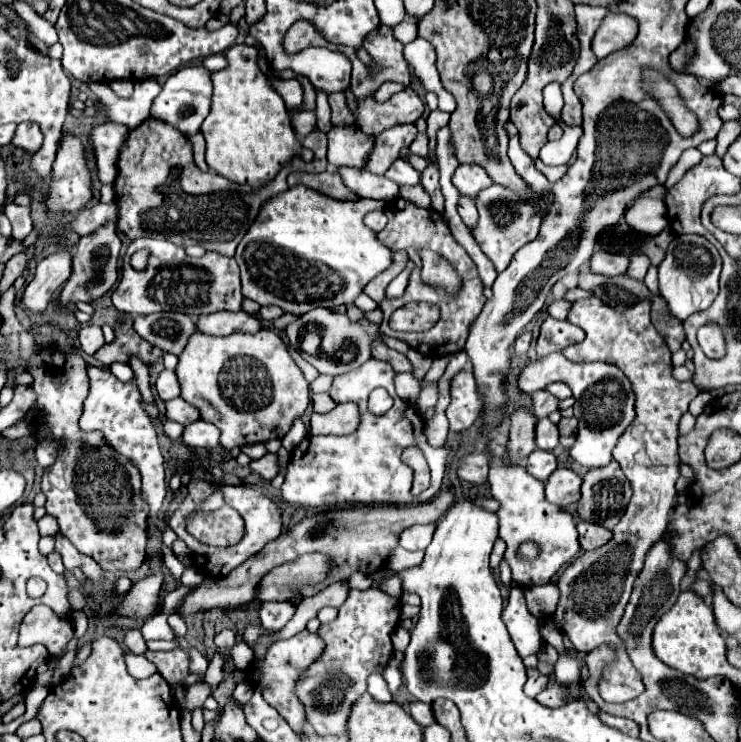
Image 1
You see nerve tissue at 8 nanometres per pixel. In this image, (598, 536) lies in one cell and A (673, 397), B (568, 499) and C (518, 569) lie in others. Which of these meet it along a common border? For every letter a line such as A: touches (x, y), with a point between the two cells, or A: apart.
A: touches (601, 546)
B: apart
C: touches (577, 535)

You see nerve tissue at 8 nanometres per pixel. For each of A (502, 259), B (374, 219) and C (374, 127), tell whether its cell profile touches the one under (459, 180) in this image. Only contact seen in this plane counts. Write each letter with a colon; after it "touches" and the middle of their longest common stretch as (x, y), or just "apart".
A: touches (483, 190)
B: apart
C: apart

